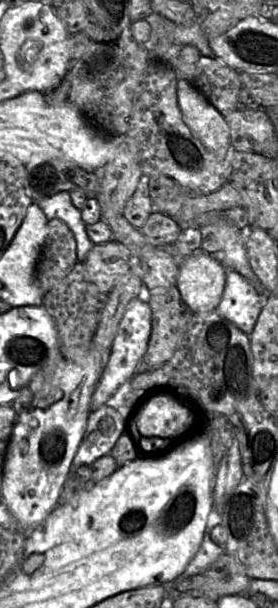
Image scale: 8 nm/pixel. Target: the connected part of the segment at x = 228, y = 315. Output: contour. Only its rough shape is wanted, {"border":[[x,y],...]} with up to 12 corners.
{"border":[[226,270],[215,311],[250,336],[260,296],[239,273]]}

